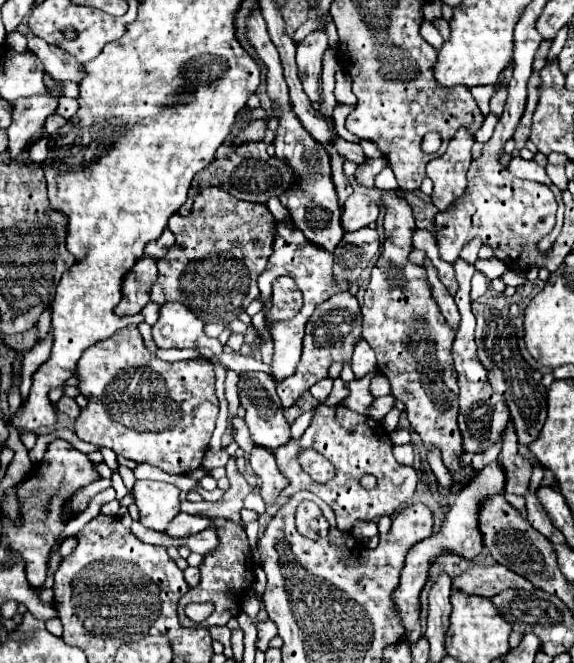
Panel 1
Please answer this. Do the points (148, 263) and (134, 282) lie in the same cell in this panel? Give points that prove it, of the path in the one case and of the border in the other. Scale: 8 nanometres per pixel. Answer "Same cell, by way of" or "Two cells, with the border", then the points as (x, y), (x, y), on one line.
Same cell, by way of (145, 276)

